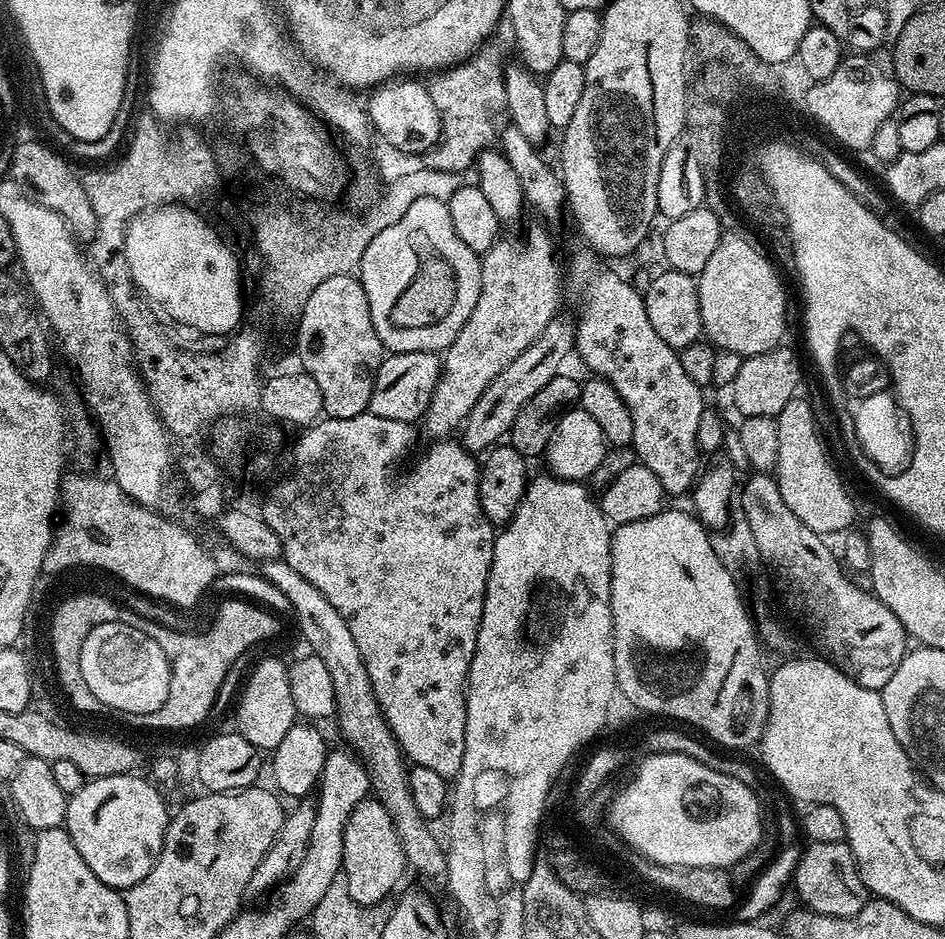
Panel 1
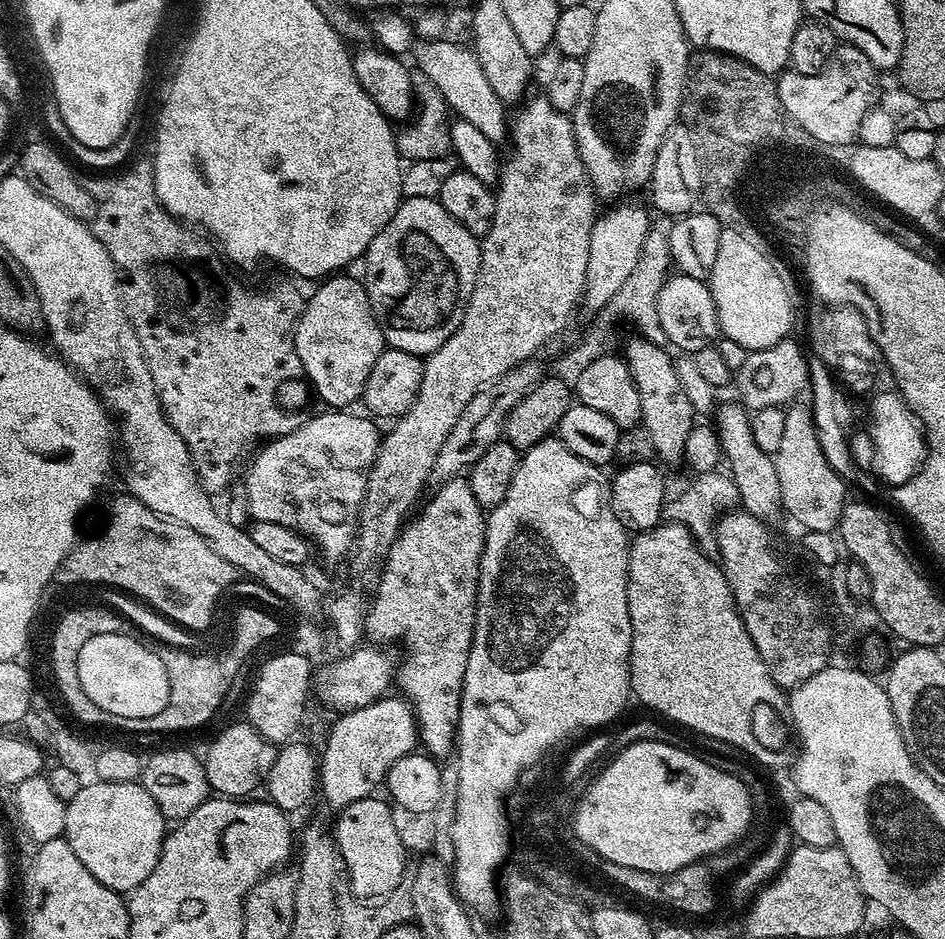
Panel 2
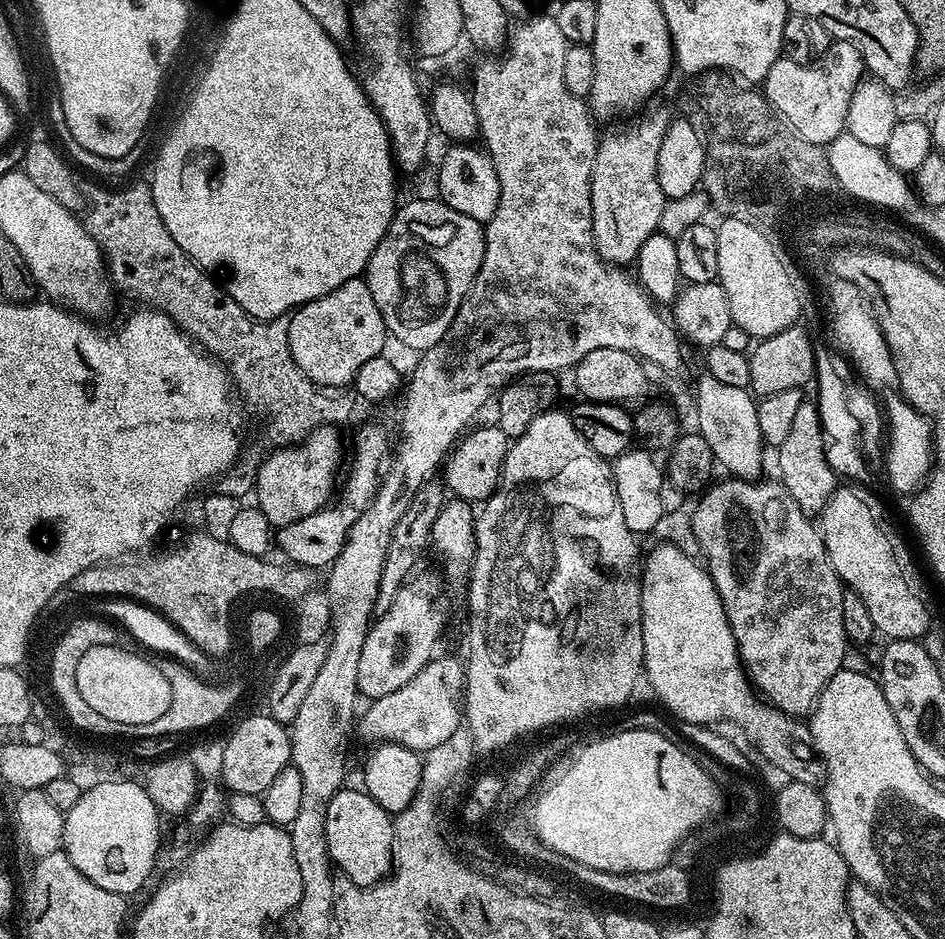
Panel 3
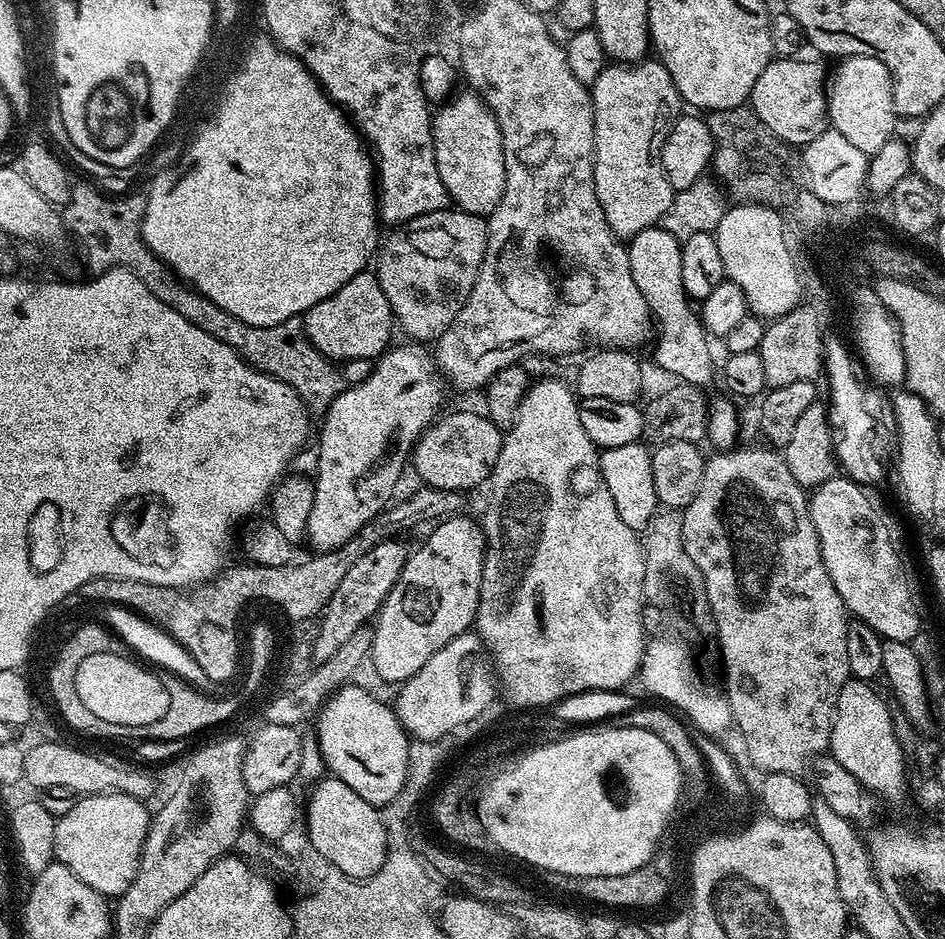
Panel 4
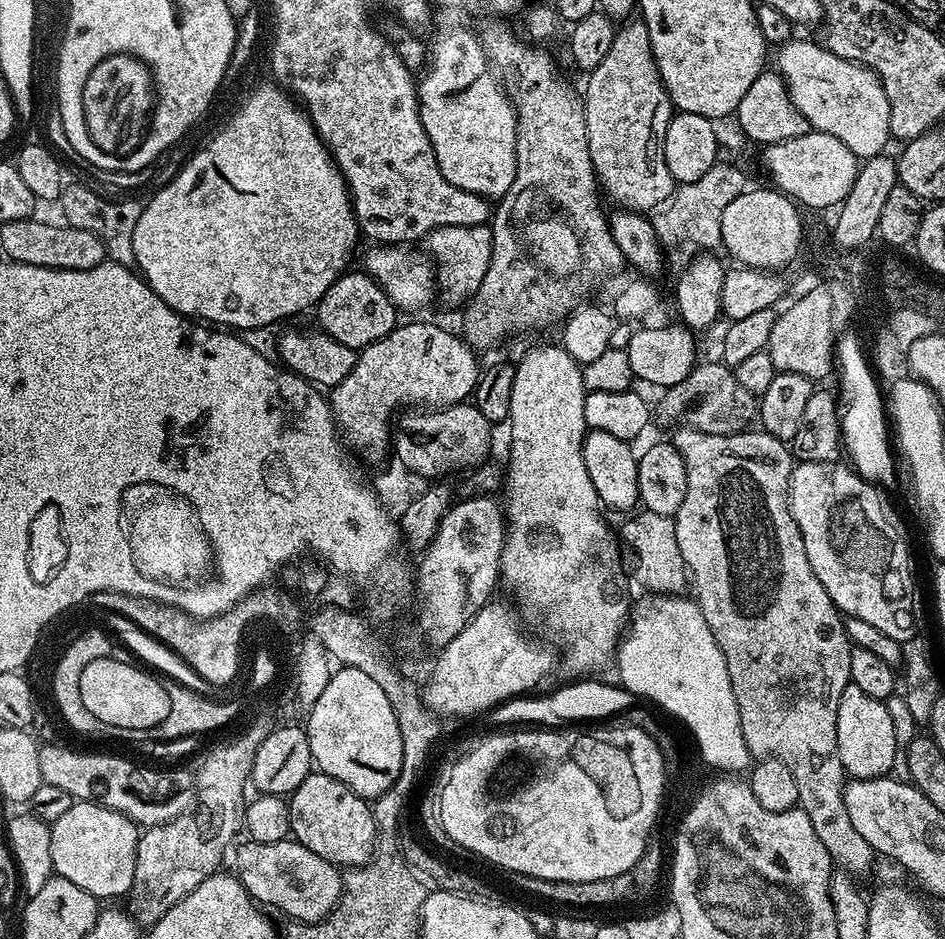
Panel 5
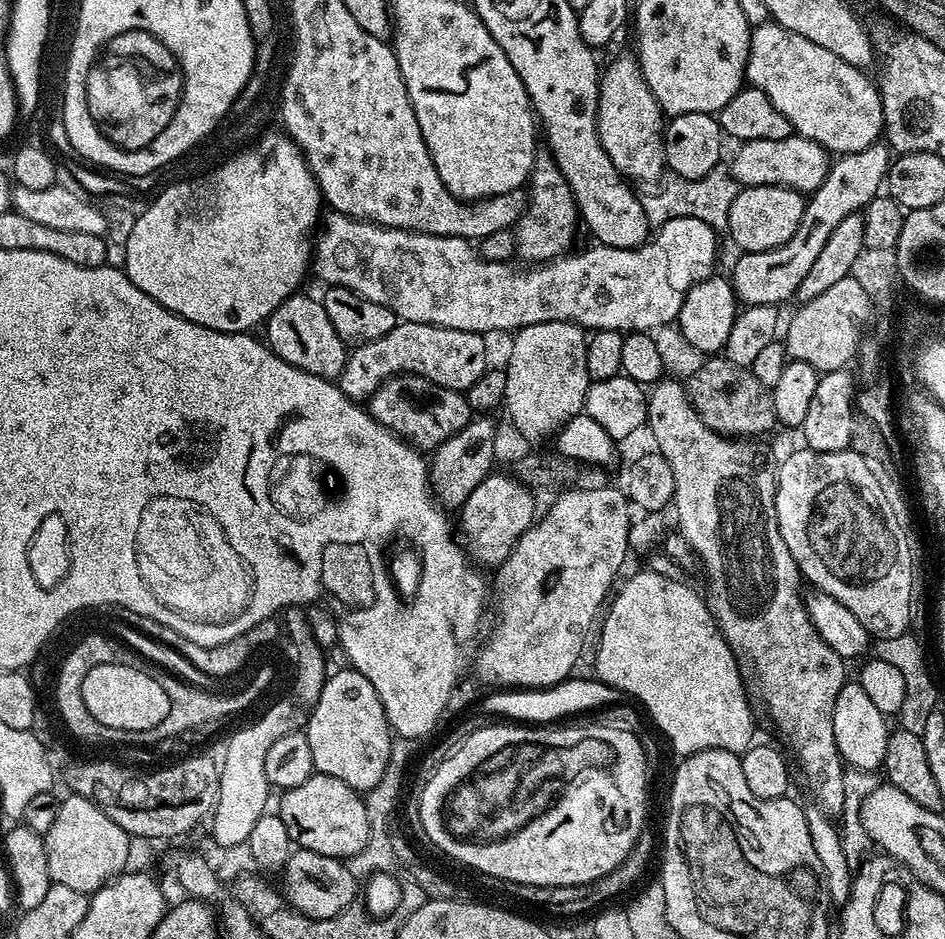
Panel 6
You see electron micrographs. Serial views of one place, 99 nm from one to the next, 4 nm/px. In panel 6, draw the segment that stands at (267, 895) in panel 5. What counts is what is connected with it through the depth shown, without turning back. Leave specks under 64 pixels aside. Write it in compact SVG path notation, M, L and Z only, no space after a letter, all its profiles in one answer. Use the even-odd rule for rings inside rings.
M297 849L289 855L282 869L282 875L287 898L285 901L293 911L312 920L337 916L343 911L347 902L355 901L352 900L355 896L357 899L360 890L358 878L339 857L316 854L314 851L304 849Z

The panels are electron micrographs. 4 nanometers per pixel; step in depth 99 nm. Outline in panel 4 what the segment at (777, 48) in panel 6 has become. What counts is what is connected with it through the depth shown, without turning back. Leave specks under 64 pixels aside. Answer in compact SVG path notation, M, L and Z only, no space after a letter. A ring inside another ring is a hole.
M850 56L837 64L840 65L833 76L831 73L830 83L826 88L831 131L842 134L842 138L846 138L863 152L871 154L882 150L882 146L893 139L895 132L892 131L898 123L890 70L886 70L886 66L873 56Z

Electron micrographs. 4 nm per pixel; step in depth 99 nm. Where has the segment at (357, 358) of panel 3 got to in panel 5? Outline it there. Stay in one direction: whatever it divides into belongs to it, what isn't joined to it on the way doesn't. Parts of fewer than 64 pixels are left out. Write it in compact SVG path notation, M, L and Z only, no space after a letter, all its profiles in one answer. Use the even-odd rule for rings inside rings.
M363 270L345 271L338 277L334 286L322 294L320 303L314 309L319 331L326 333L330 338L342 342L342 346L362 349L378 342L378 338L386 338L398 326L398 309L390 302L390 298L375 280Z

